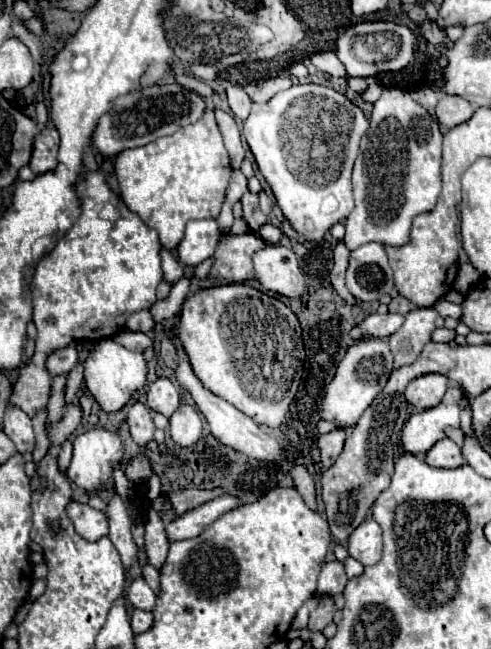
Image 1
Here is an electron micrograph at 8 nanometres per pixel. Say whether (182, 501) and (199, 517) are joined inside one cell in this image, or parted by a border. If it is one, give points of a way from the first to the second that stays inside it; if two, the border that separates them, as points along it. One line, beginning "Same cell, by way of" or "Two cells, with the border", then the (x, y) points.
Two cells, with the border (180, 515), (184, 515), (186, 512), (194, 510), (194, 508), (198, 508), (198, 506), (214, 498), (218, 498), (218, 496), (223, 496), (225, 493)

